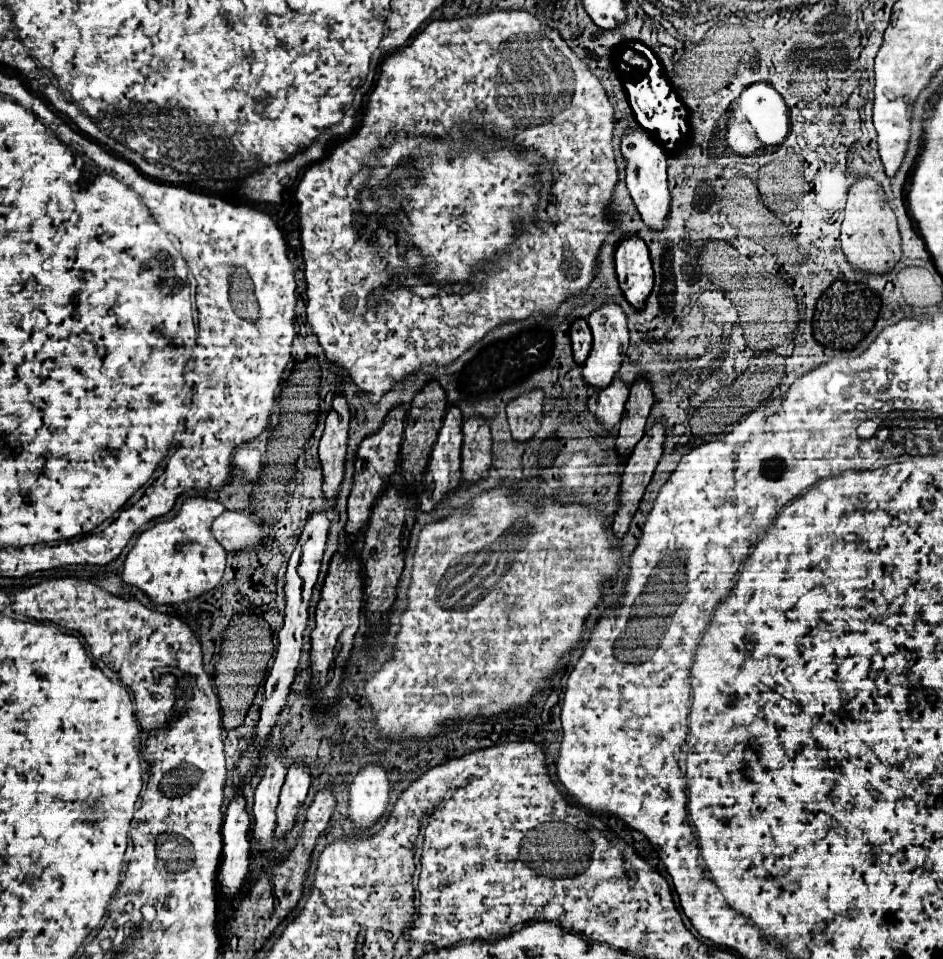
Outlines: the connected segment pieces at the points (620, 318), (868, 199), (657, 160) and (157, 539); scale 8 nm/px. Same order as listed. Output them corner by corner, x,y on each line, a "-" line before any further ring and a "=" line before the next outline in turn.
610,302
610,304
602,306
600,310
592,312
590,318
588,318
588,324
590,324
590,330
592,330
592,336
594,336
594,346
592,346
592,352
590,352
584,368
582,368
582,378
584,378
584,384
588,388
598,392
598,390
604,390
606,384
612,384
612,380
616,378
620,364
624,360
624,354
626,354
626,348
628,348
626,314
622,312
622,308
618,304
=
862,178
850,188
840,240
844,256
854,270
884,274
894,270
894,266
900,262
902,248
900,248
900,232
896,216
886,202
884,190
872,178
=
638,128
628,130
622,140
622,154
626,158
626,184
630,190
630,196
644,220
644,224
652,230
664,230
664,220
670,212
670,190
668,190
668,178
666,178
666,154
658,142
652,140
652,136
=
188,498
176,518
156,524
136,538
136,546
124,562
122,582
142,590
154,604
180,604
212,590
222,580
226,566
226,550
212,534
212,522
222,512
224,506
216,500

